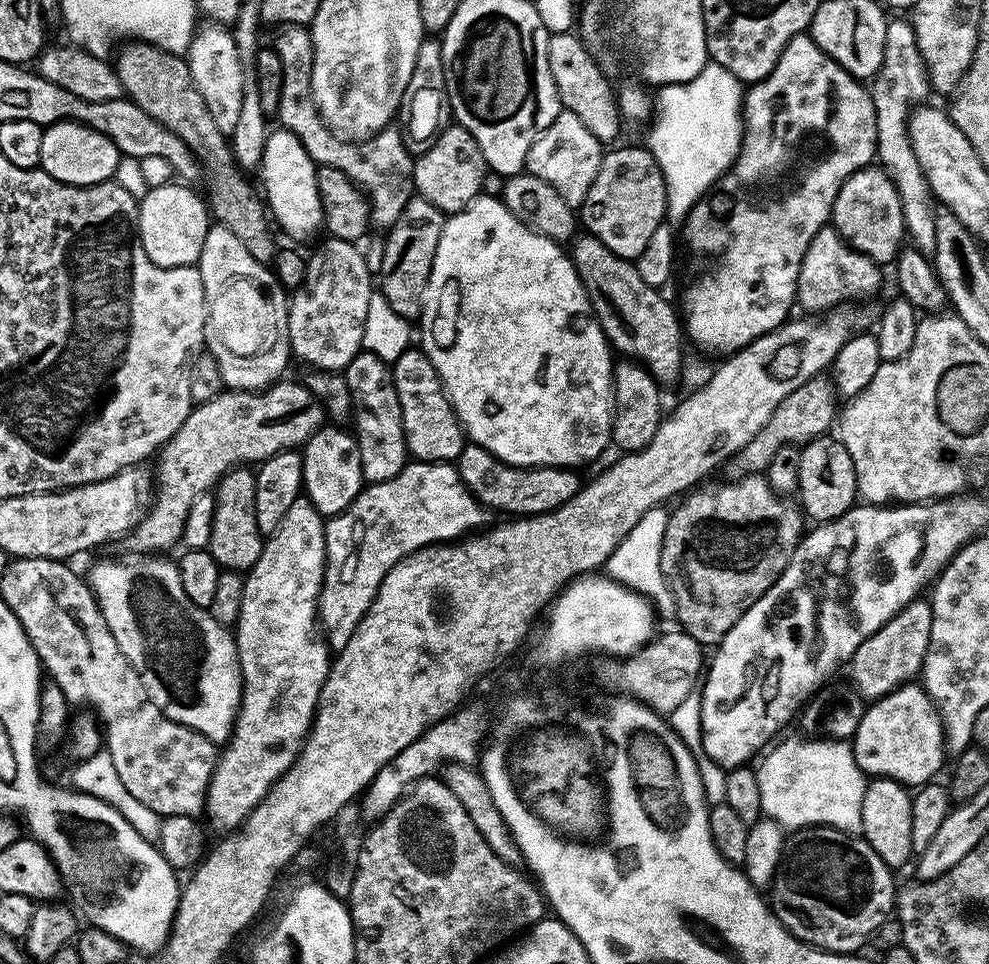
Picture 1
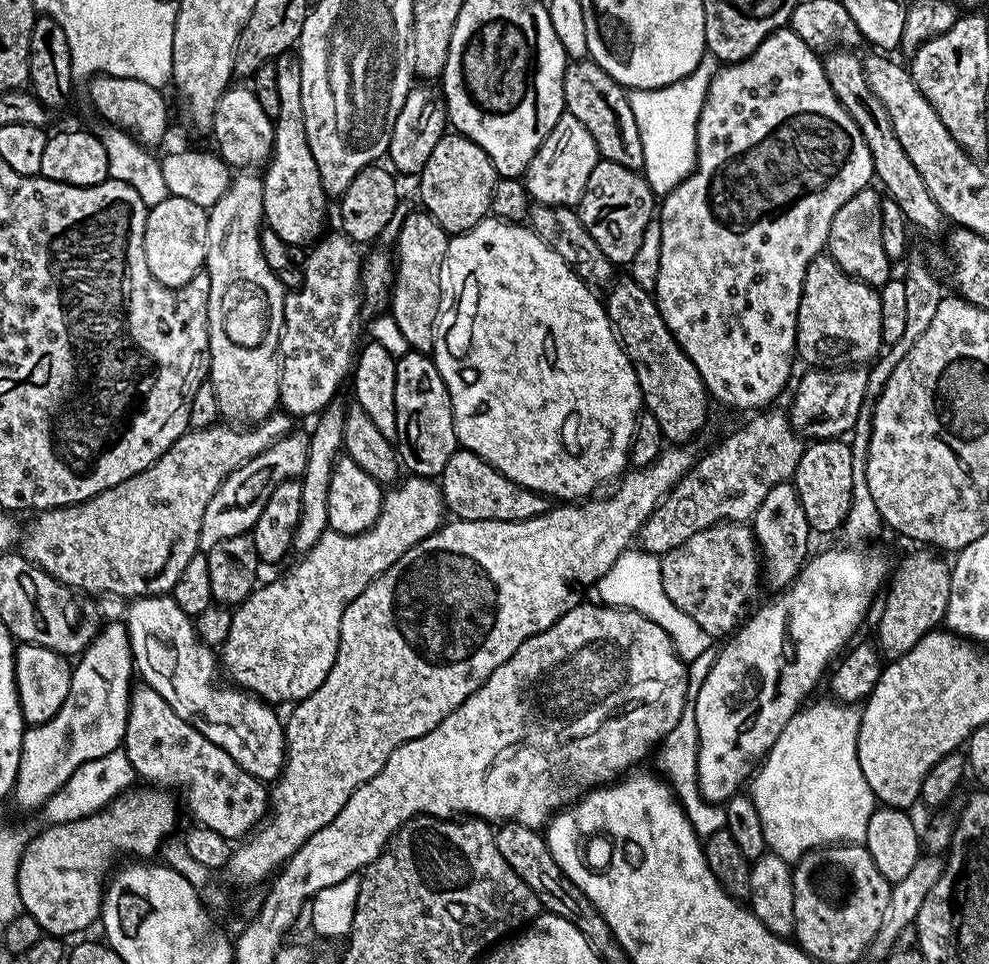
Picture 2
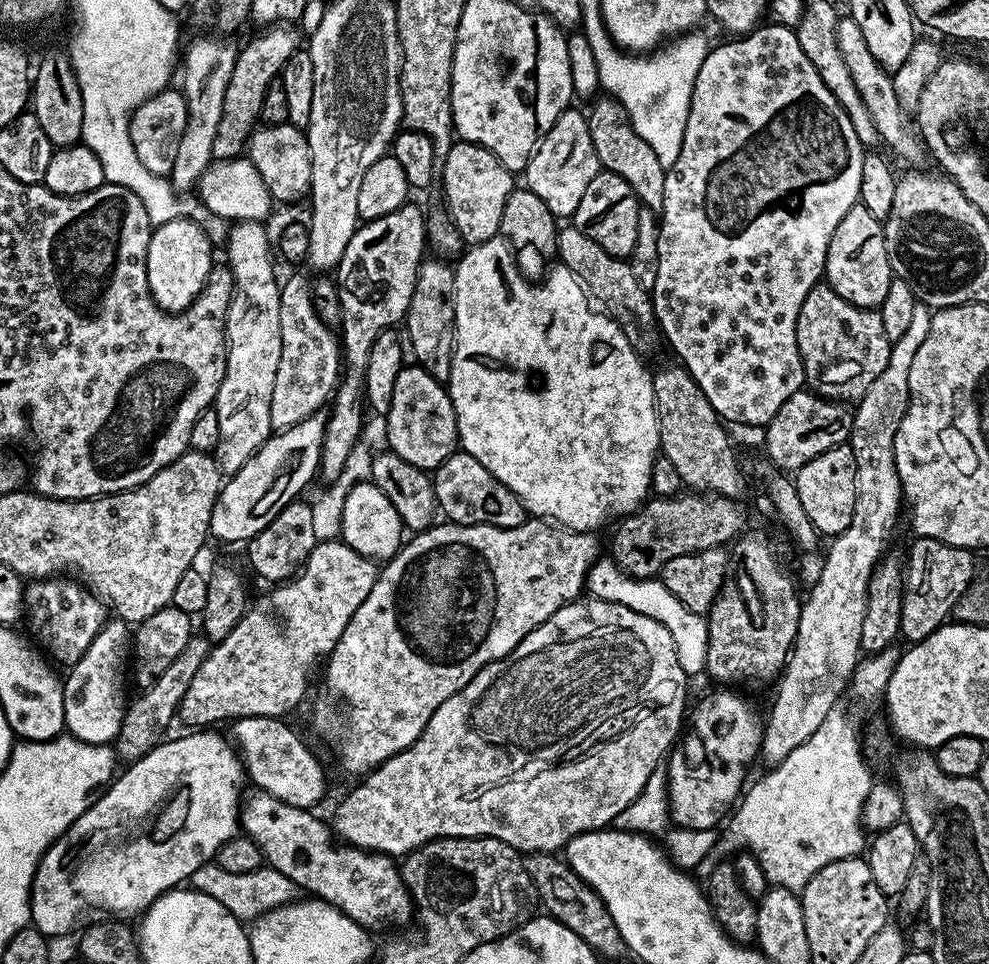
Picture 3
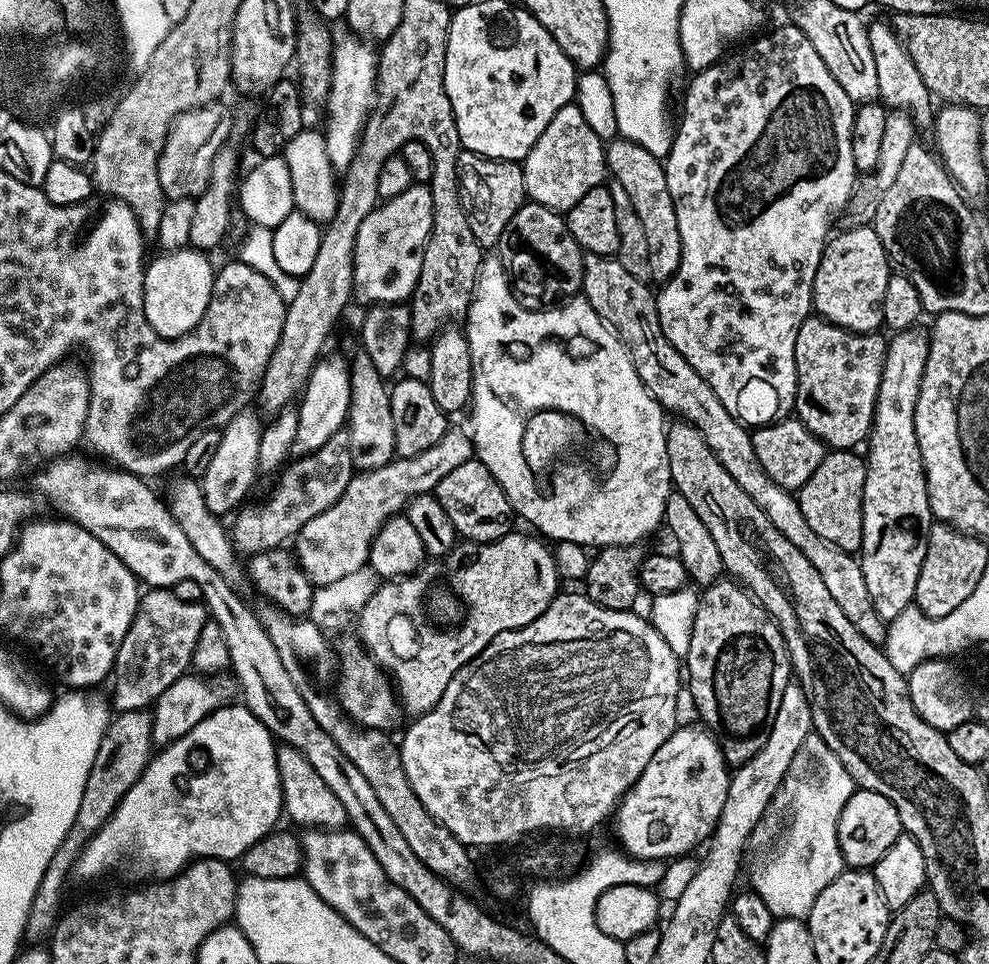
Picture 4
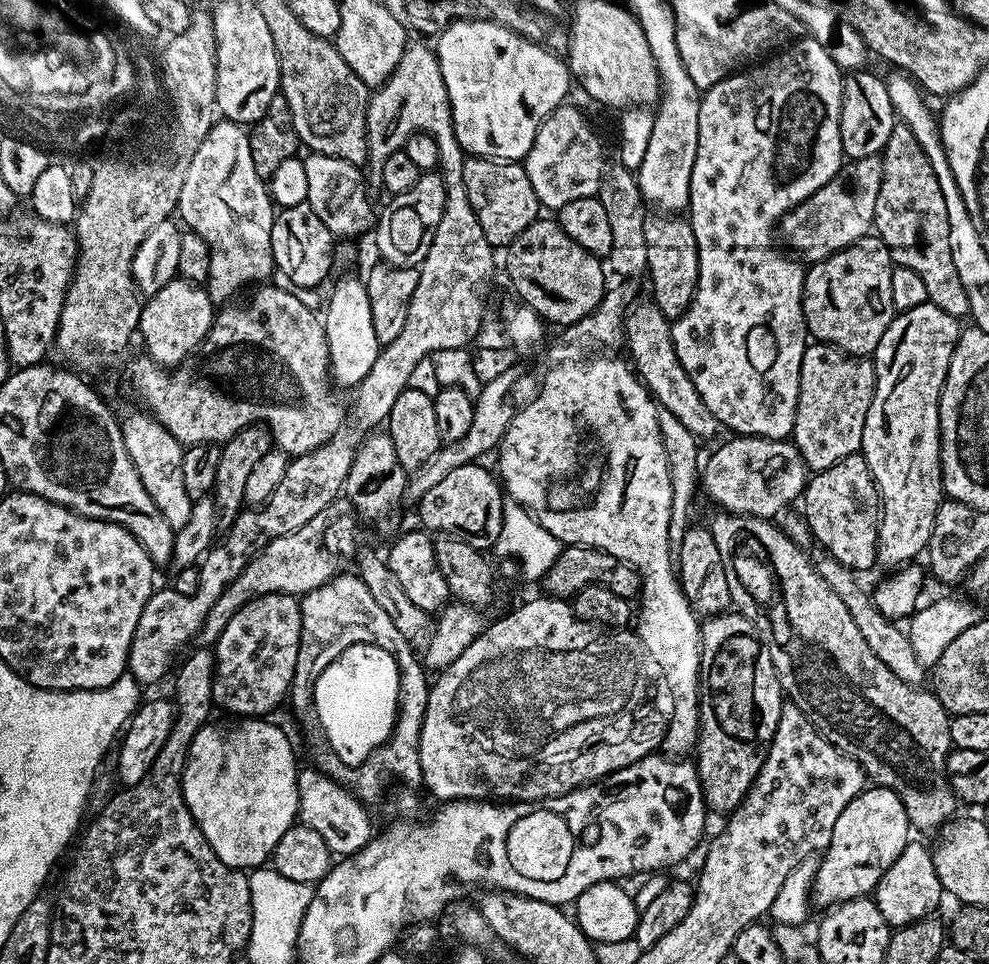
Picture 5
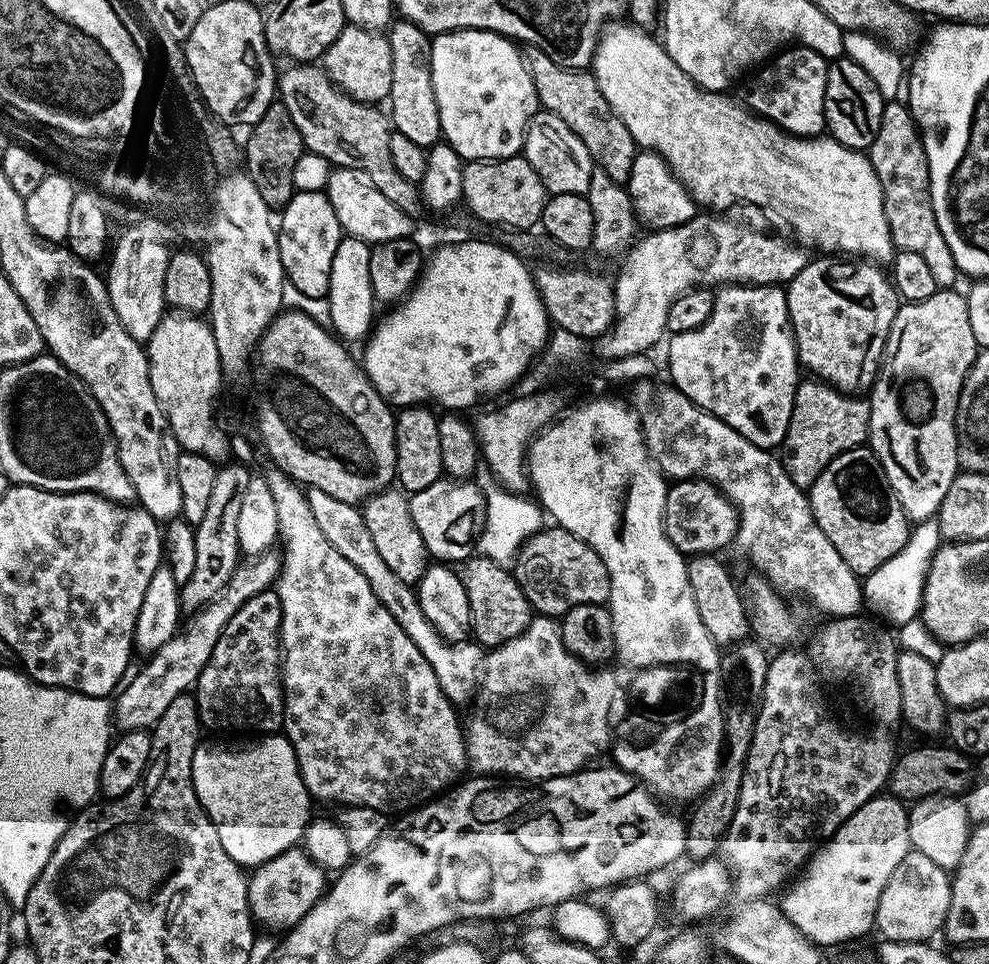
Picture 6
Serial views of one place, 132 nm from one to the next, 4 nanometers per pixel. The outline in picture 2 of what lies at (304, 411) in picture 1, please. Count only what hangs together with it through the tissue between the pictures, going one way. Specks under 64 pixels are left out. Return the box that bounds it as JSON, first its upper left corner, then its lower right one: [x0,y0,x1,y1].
[22,410,294,598]

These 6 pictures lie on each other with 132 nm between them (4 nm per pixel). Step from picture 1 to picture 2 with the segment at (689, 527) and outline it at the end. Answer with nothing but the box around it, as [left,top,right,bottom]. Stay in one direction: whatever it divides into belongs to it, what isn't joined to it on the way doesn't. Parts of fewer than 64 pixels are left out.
[660,522,762,637]

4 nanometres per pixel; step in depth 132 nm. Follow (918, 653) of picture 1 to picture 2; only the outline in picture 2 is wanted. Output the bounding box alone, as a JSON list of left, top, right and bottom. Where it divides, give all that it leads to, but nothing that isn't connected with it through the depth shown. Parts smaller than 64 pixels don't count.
[874,550,952,658]

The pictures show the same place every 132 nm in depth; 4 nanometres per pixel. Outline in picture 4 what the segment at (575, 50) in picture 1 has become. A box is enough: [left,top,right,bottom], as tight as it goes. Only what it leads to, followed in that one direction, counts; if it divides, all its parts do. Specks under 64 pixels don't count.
[606,138,682,280]

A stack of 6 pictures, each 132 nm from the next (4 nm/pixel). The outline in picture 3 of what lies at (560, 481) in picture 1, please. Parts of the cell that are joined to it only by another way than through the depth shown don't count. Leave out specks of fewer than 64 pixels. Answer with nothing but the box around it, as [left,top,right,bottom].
[434,450,526,528]

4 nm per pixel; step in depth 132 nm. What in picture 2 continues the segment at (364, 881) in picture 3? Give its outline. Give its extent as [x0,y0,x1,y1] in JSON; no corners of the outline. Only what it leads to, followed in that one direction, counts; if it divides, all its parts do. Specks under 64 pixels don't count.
[122,683,270,842]

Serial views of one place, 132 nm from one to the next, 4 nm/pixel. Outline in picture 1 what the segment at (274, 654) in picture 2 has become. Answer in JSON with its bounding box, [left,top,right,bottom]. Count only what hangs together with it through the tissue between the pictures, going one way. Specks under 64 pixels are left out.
[318,462,484,654]

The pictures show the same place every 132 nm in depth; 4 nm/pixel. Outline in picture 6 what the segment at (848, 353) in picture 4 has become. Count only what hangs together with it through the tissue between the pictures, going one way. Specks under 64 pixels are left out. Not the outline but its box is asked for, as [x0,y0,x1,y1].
[782,378,871,490]

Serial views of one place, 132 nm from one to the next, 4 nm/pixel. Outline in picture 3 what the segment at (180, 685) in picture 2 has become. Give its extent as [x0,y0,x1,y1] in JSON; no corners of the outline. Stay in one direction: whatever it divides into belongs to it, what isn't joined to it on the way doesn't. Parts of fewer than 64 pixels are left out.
[230,716,324,809]

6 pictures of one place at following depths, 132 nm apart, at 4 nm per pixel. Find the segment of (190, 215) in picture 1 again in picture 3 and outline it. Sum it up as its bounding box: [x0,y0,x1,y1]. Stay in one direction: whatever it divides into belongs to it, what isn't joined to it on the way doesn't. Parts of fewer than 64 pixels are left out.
[146,218,214,312]

